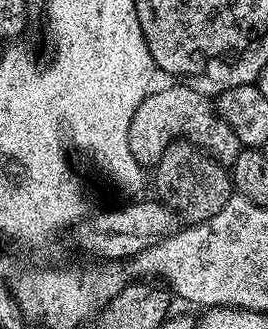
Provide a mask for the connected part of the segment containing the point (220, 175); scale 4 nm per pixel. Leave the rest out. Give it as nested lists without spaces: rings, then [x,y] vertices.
[[[184,138],[174,140],[168,145],[168,149],[164,149],[164,153],[158,158],[157,163],[153,164],[152,171],[154,171],[154,187],[158,190],[157,198],[169,206],[179,220],[185,221],[187,224],[208,221],[208,217],[216,217],[216,213],[220,213],[220,209],[224,209],[224,205],[228,205],[232,194],[229,170],[223,164],[216,162],[209,151]]]

